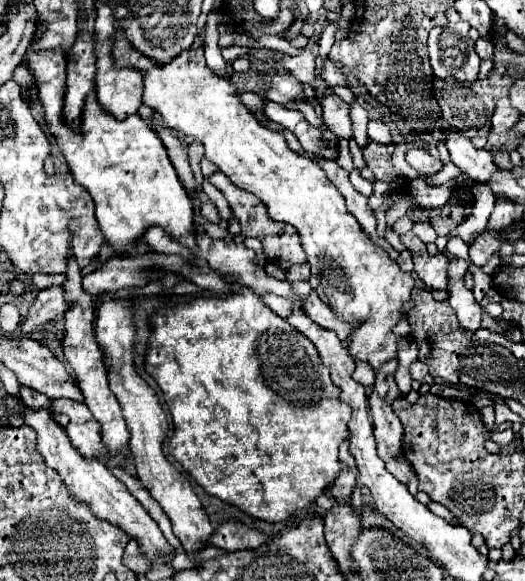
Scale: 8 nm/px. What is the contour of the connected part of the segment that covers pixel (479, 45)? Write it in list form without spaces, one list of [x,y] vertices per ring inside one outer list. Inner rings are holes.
[[[485,38],[478,39],[479,41],[475,42],[475,51],[482,60],[490,59],[492,60],[495,46],[492,41]]]

